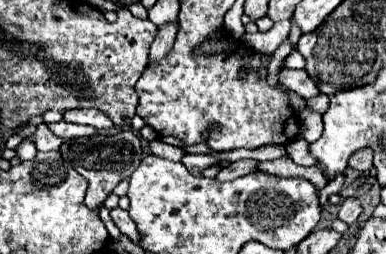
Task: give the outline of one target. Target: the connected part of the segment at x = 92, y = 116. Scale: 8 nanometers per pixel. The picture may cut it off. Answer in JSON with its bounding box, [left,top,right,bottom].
[64,110,112,128]

